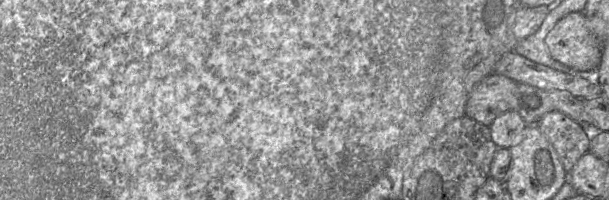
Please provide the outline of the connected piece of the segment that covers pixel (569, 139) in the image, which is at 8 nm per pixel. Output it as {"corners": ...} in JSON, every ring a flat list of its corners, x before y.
{"corners":[[551,111,536,125,555,149,567,173,589,152,591,133,569,116,559,111]]}

